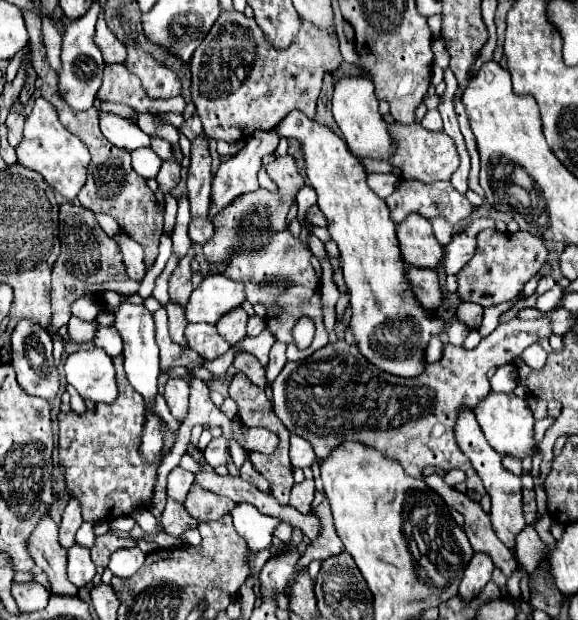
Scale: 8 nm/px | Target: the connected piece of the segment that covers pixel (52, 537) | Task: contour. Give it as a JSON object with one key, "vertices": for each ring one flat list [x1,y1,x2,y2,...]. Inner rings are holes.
{"vertices":[[44,514,36,530,28,536,28,552,36,566,48,574,50,586,56,594,74,596,78,592,78,588,66,578,66,550,58,542,58,526,50,514]]}

